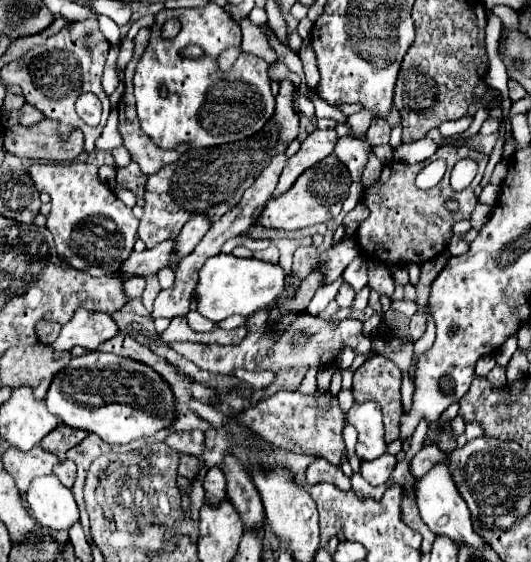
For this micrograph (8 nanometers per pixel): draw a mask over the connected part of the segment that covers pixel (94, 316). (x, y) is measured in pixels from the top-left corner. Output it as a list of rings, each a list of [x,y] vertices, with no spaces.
[[[79,307],[71,321],[63,325],[59,337],[53,341],[57,351],[71,349],[73,345],[81,345],[89,351],[95,351],[101,343],[115,337],[119,333],[119,327],[115,319],[109,313],[99,311],[87,311],[85,307]]]

